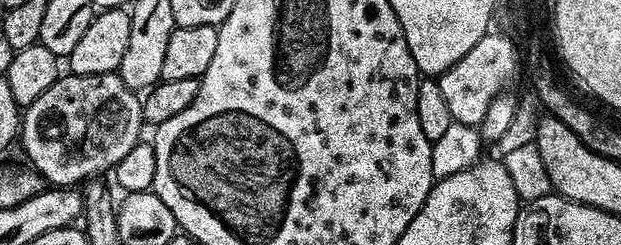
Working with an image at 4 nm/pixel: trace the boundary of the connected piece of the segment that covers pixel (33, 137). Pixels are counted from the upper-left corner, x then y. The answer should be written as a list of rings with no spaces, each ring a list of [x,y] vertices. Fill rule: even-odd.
[[[67,73],[24,108],[19,145],[48,184],[73,187],[102,176],[110,167],[118,168],[125,153],[141,142],[143,127],[143,99],[121,81],[118,73]]]

